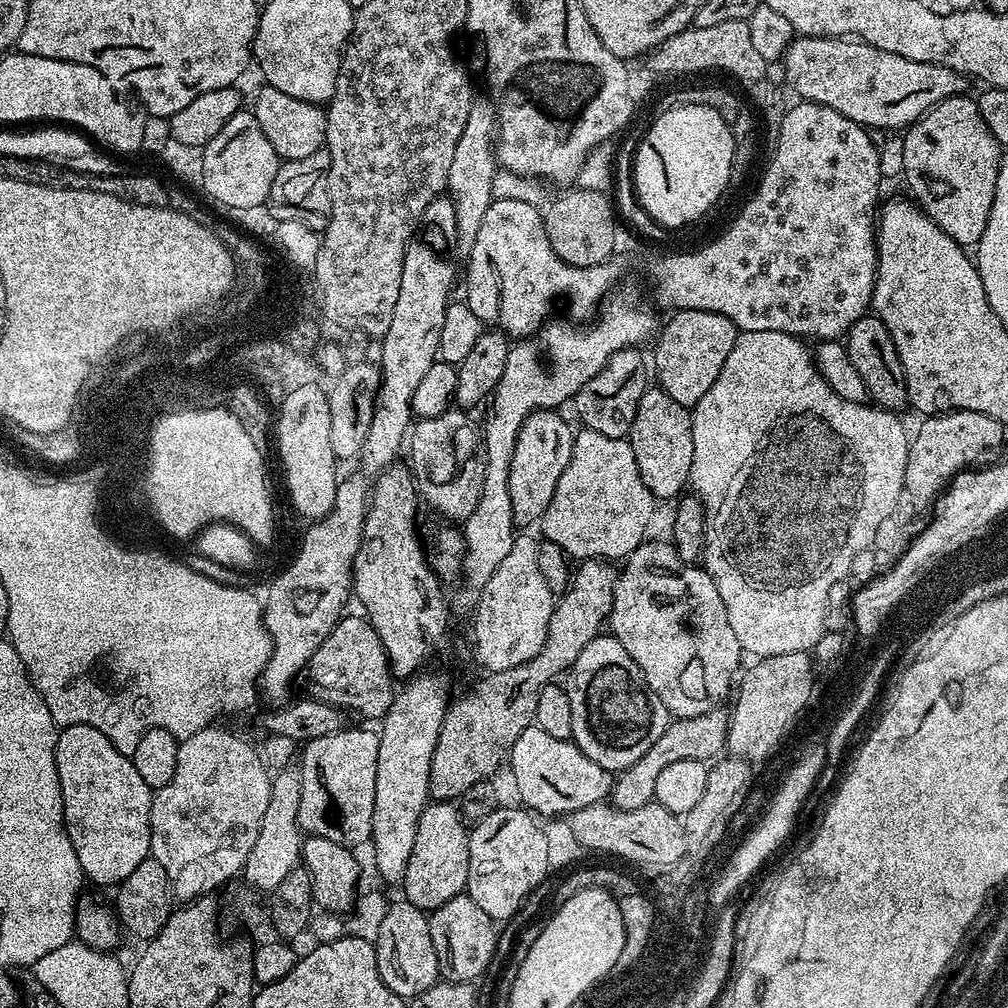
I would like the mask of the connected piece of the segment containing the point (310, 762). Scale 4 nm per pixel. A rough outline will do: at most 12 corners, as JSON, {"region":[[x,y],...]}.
{"region":[[379,735],[303,745],[301,829],[346,848],[372,839]]}

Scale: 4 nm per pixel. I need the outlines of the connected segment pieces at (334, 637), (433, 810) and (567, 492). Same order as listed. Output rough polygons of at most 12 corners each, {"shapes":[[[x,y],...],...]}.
{"shapes":[[[346,614],[304,671],[307,695],[383,719],[396,693],[388,652]],[[432,802],[402,896],[431,910],[468,887],[469,825]],[[581,427],[538,527],[623,561],[657,501],[627,439]]]}

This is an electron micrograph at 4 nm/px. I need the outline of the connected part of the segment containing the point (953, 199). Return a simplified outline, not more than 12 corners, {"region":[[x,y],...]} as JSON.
{"region":[[968,94],[903,136],[915,203],[961,246],[986,230],[1001,144]]}

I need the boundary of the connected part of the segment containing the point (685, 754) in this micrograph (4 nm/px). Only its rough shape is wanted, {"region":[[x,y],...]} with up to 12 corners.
{"region":[[729,713],[673,719],[646,754],[615,777],[611,803],[653,803],[670,762],[725,751]]}

